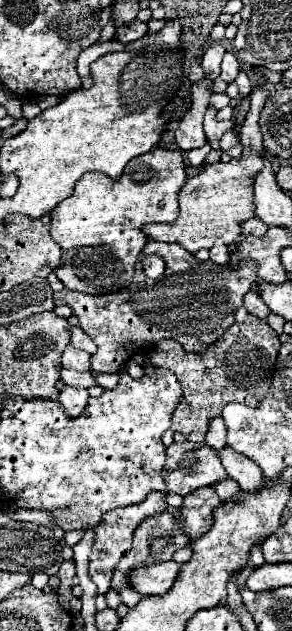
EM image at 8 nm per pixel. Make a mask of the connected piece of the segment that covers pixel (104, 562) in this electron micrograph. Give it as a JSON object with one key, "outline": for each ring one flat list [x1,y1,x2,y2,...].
{"outline":[[149,492,147,498,135,506,125,506,125,508,115,508,111,512,107,512,107,516,103,516,103,522,95,528,95,542,93,542,93,552,89,556,89,578,97,584,99,592,105,594,109,590,109,582,111,582,111,572,115,570,115,564,119,562,119,558,123,554,127,554,131,550,131,540,133,540,133,532,135,528,159,514,159,512,165,512,167,510,167,492]]}

